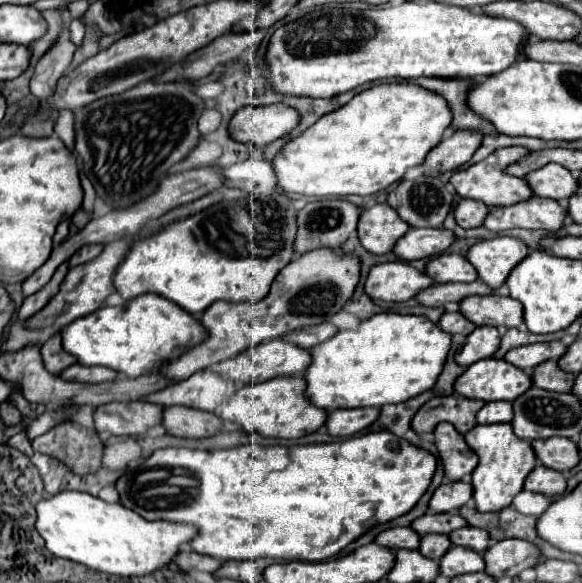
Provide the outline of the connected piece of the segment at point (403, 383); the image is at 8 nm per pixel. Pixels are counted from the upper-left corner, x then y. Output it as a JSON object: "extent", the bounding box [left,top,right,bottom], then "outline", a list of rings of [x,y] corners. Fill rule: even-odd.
{"extent":[304,312,450,410],"outline":[[[394,312],[374,314],[354,330],[338,330],[324,344],[310,350],[312,362],[304,372],[306,398],[324,410],[384,406],[406,402],[432,388],[446,354],[450,334],[442,332],[424,316],[402,316]]]}

